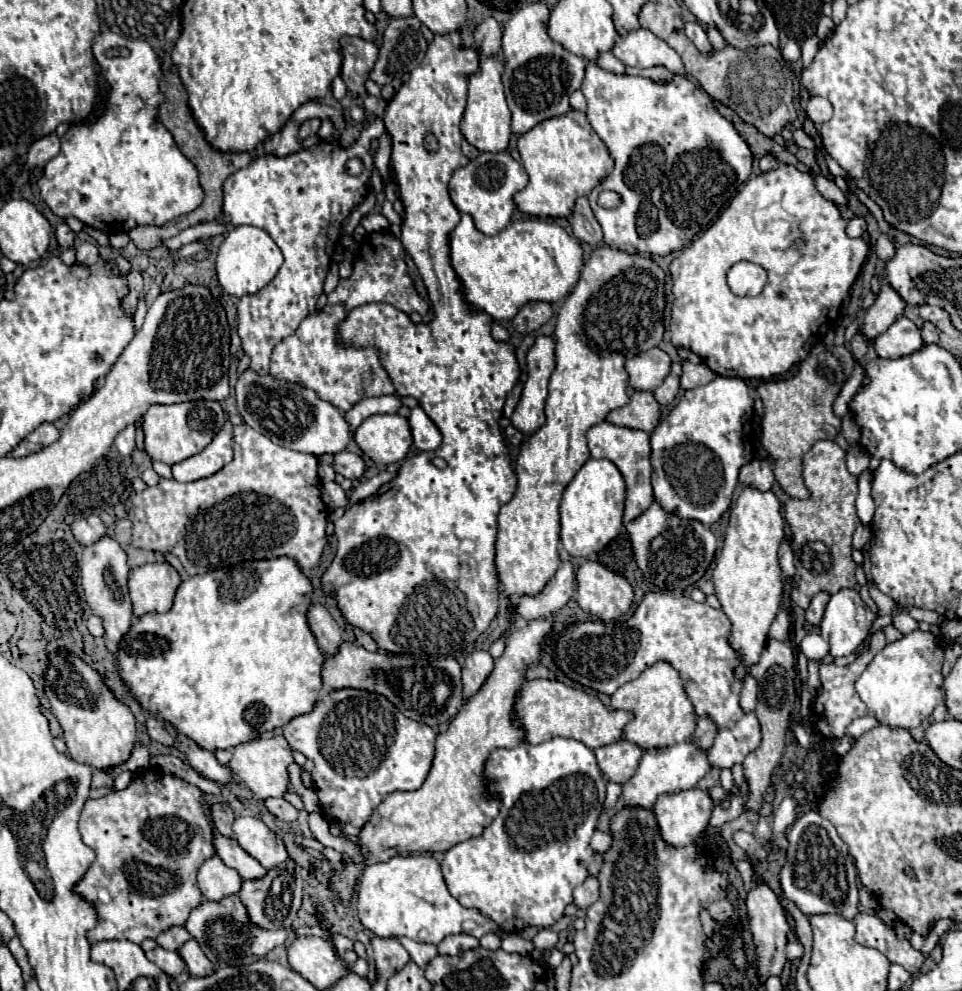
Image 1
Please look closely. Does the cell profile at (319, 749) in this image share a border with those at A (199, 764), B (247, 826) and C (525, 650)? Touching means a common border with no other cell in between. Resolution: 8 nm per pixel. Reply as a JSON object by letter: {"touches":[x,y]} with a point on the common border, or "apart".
{"A":"apart","B":"apart","C":{"touches":[406,790]}}

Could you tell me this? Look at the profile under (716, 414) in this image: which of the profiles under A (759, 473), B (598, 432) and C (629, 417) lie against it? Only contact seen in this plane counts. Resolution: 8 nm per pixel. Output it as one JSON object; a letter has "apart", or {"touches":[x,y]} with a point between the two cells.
{"A":{"touches":[741,467]},"B":{"touches":[650,449]},"C":{"touches":[657,423]}}

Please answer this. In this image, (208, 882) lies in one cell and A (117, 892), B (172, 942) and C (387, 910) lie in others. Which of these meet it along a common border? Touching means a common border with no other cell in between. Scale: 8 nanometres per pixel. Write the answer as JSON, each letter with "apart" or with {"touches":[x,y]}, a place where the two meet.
{"A":{"touches":[196,878]},"B":"apart","C":"apart"}

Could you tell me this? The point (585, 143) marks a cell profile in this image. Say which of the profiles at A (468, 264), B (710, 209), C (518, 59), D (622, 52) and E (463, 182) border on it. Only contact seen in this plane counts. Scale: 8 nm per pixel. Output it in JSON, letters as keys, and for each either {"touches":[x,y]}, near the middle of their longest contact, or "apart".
{"A":{"touches":[539,217]},"B":{"touches":[605,146]},"C":{"touches":[544,120]},"D":"apart","E":{"touches":[523,187]}}

